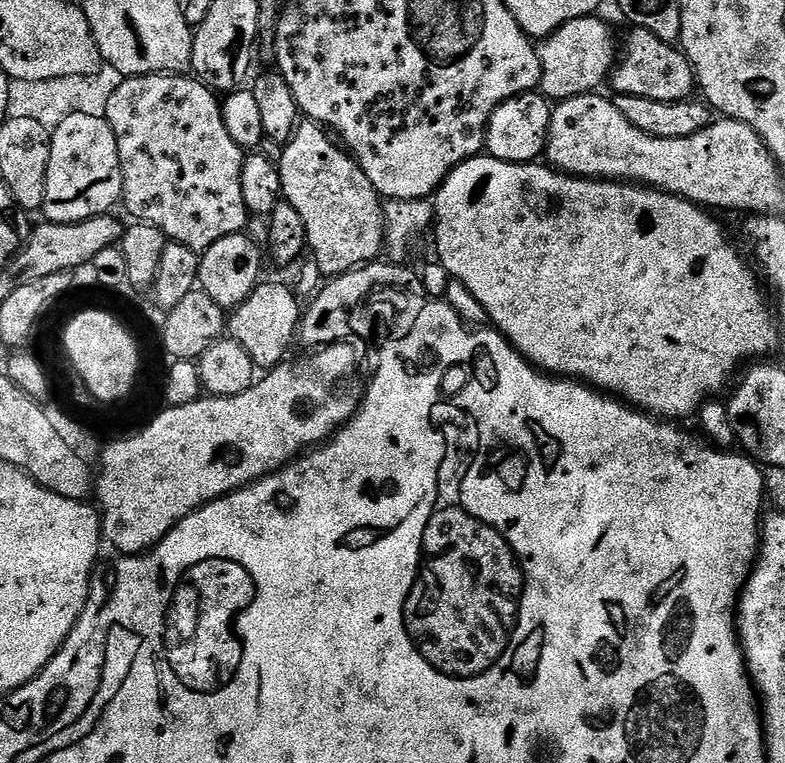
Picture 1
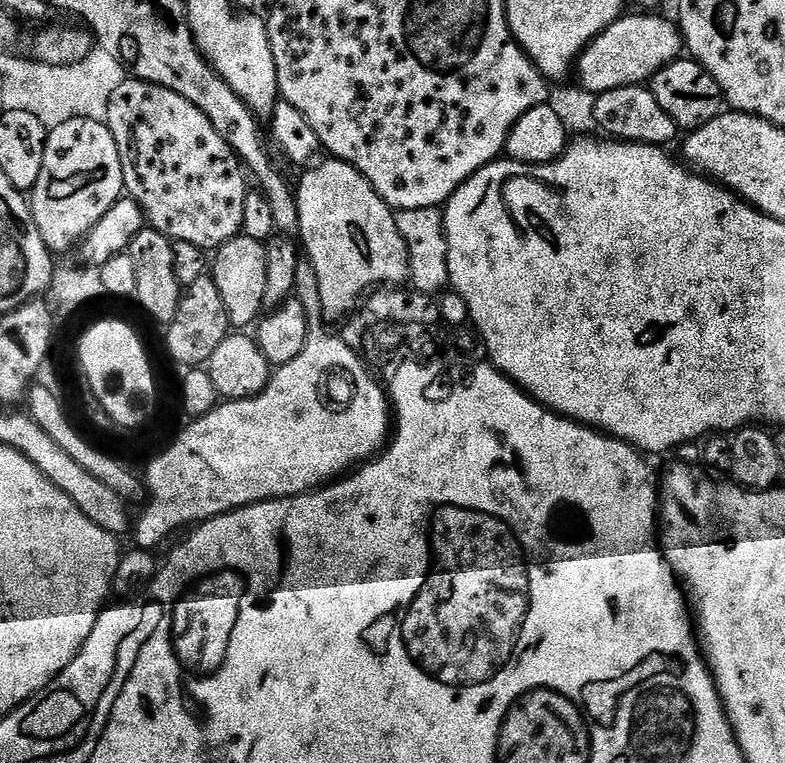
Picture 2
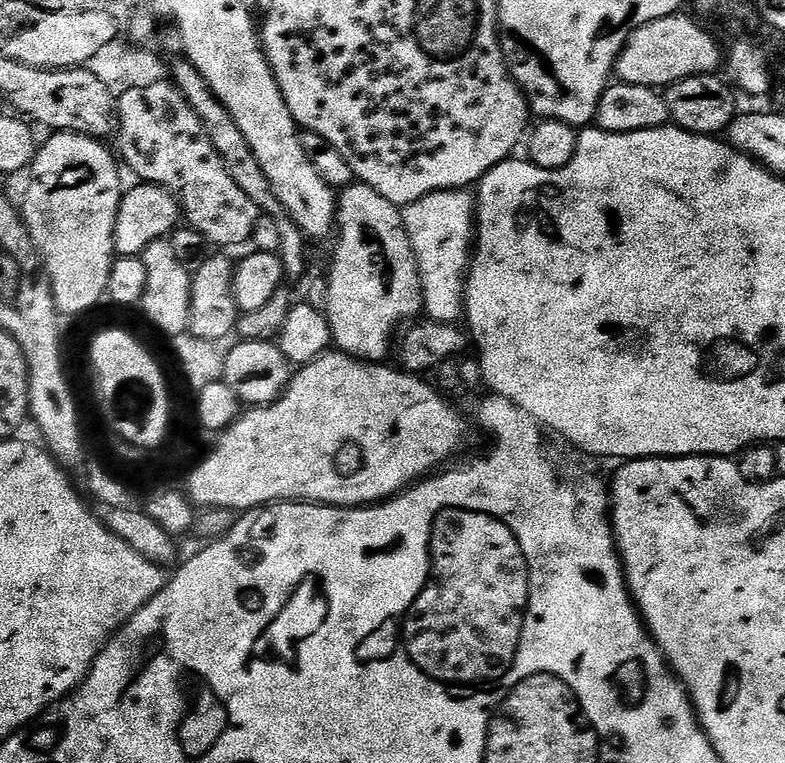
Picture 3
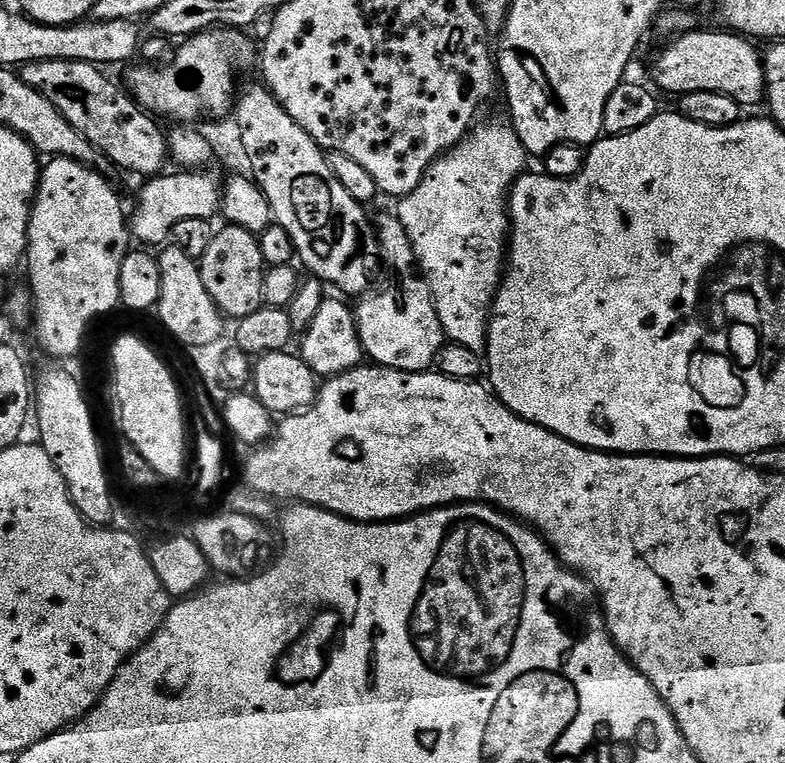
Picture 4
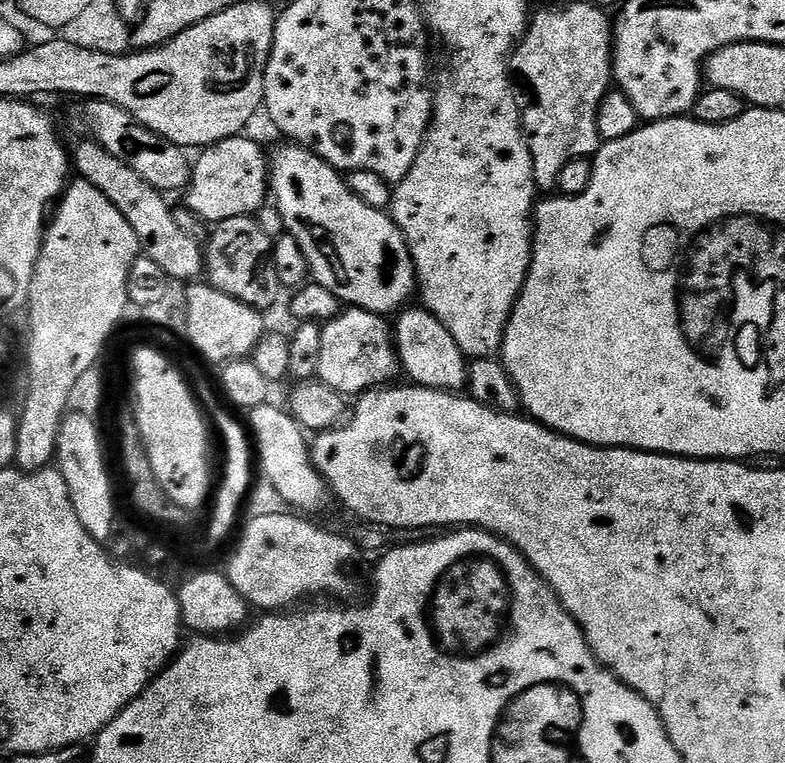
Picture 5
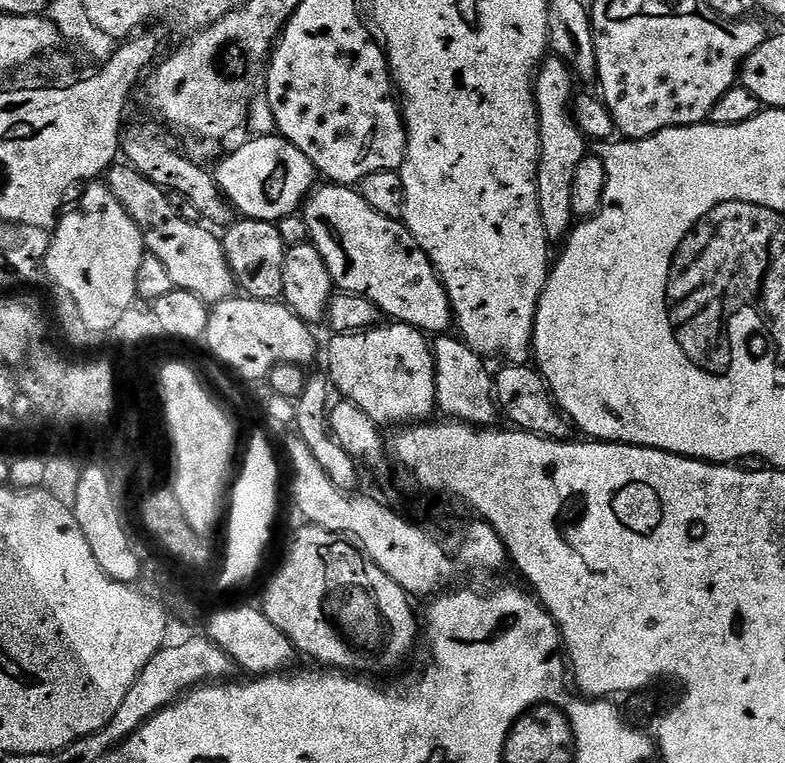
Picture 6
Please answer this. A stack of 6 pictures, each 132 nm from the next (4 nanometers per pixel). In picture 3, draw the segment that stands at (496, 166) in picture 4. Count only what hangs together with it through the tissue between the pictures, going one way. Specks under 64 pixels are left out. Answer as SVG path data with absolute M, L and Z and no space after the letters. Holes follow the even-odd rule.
M468 190L431 192L416 204L405 204L402 208L404 229L408 232L410 246L420 267L420 277L424 282L425 307L427 315L437 324L456 324L466 312L466 277L470 267L470 257L474 252L474 225L478 220L478 204L473 193Z

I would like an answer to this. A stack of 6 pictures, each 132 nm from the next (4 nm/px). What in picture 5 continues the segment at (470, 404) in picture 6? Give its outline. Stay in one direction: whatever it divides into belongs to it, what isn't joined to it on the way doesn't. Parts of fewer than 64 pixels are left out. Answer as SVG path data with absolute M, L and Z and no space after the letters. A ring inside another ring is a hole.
M408 306L395 317L394 343L400 368L409 376L413 385L422 388L437 388L443 392L459 393L468 386L469 357L454 342L454 334L434 318L434 314L423 306Z

